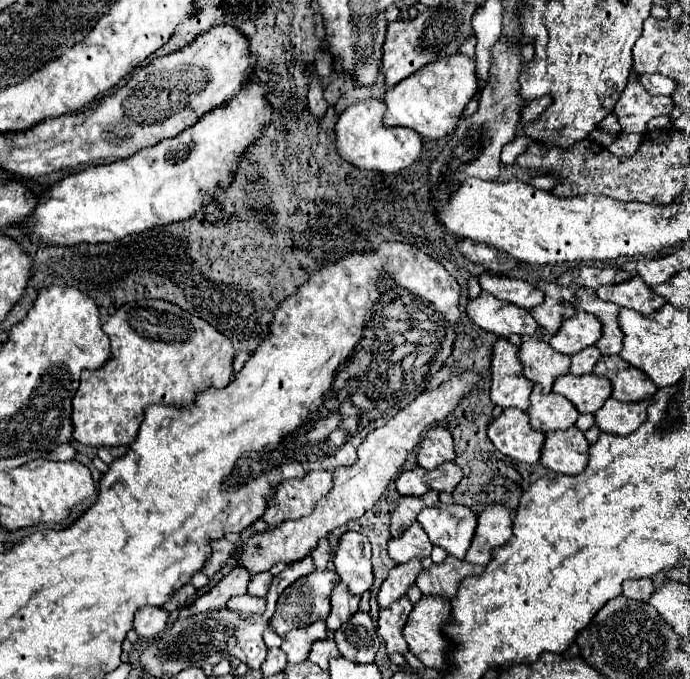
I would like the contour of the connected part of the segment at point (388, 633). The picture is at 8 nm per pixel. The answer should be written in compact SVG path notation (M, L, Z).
M402 597L394 605L390 605L388 609L380 611L378 635L384 639L388 655L408 653L408 645L402 637L402 629L406 625L406 619L408 619L410 611L412 611L412 603L408 601L408 597Z

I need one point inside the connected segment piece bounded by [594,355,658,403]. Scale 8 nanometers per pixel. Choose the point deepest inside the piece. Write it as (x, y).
(630, 385)

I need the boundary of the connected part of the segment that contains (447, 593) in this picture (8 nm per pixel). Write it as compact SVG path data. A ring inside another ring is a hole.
M446 557L442 565L432 565L430 569L424 569L416 585L422 591L422 595L438 595L452 599L458 593L460 583L470 577L470 575L482 575L484 567L480 565L470 565L466 561L460 561L456 557Z

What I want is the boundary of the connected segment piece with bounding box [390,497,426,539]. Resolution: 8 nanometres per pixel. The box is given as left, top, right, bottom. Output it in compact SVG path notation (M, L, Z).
M402 497L392 513L392 523L390 523L390 533L392 537L400 537L414 521L416 515L426 507L422 497Z

